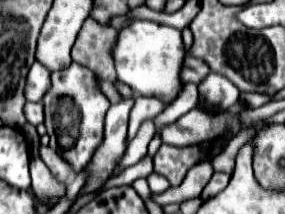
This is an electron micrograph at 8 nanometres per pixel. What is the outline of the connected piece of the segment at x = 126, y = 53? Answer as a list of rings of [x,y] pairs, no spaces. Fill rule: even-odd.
[[[136,20],[130,26],[122,28],[118,32],[118,44],[114,48],[118,80],[128,84],[134,94],[152,96],[162,100],[164,104],[174,102],[178,92],[182,90],[180,70],[184,64],[184,56],[186,48],[180,30],[150,20]]]

